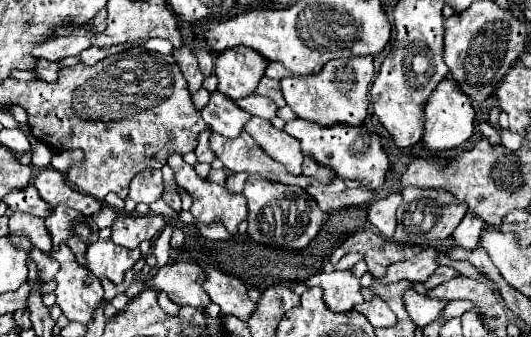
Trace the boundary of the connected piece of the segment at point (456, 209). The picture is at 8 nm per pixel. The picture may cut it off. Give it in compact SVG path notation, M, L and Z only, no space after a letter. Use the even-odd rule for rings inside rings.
M411 186L411 188L405 188L401 196L403 196L403 202L397 210L397 230L393 236L393 240L399 244L429 244L433 240L449 238L467 212L467 204L457 200L451 192L443 188Z

